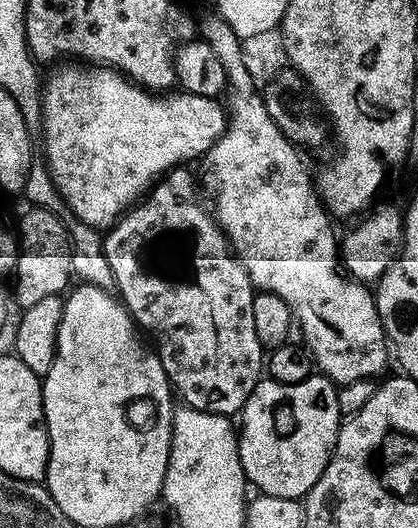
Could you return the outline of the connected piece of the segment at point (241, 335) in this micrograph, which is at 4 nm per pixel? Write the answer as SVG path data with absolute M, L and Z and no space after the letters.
M180 166L162 177L161 182L156 183L146 198L140 200L130 212L124 214L112 228L106 229L103 236L103 249L105 250L105 258L109 258L109 266L113 269L117 295L127 307L127 311L131 313L136 325L148 337L151 335L155 339L156 345L154 344L154 347L158 351L165 374L171 379L174 395L178 399L180 396L183 399L180 401L186 407L196 408L209 414L234 417L236 414L242 413L249 394L259 385L265 372L265 350L261 346L261 342L257 342L257 329L253 323L253 298L257 289L252 284L243 261L233 254L231 241L223 233L218 220L209 211L208 205L206 208L199 201L199 188L195 185L195 176L190 172L191 170L190 167Z

